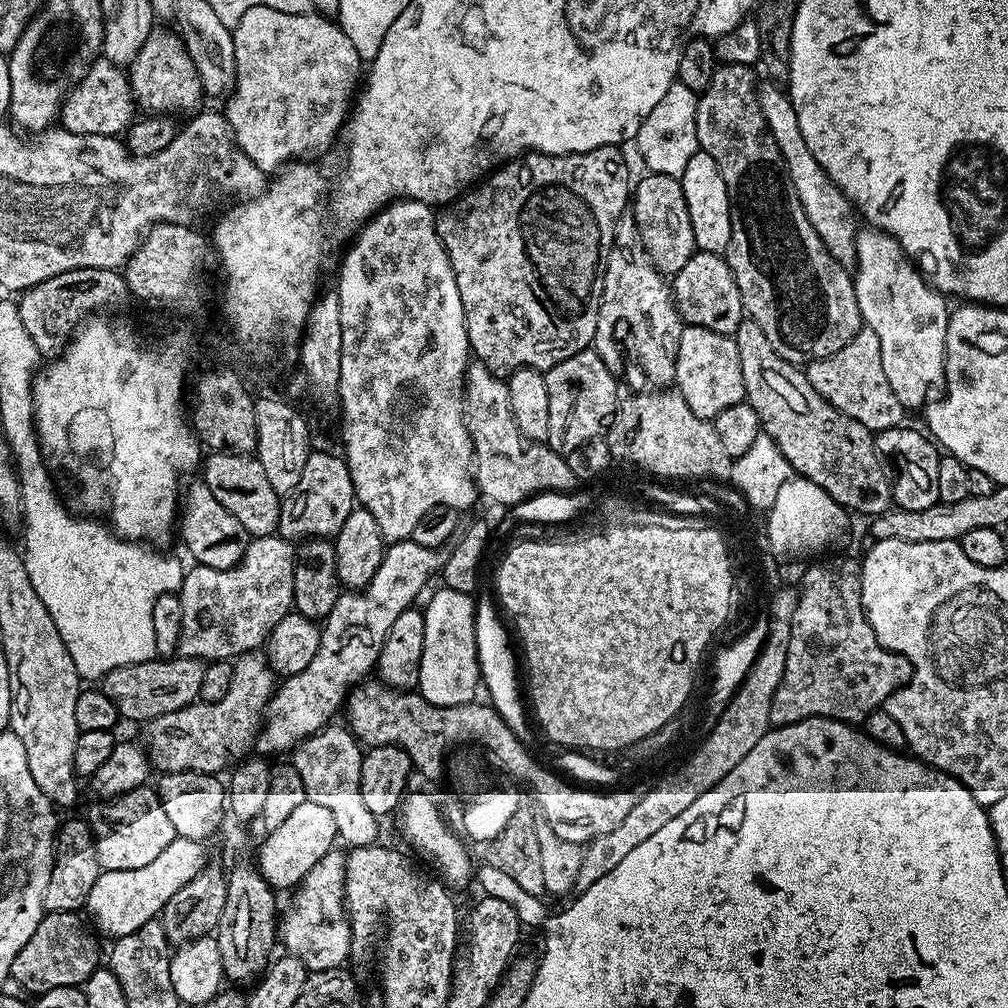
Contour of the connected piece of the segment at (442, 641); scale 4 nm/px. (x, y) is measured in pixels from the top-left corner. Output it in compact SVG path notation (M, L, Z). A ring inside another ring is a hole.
M440 586L422 608L426 622L426 642L422 642L420 683L418 691L426 702L442 706L462 706L477 699L476 687L481 687L480 662L476 656L476 604L467 592Z

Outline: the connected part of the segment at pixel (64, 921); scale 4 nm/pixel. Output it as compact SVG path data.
M45 911L42 922L34 934L30 934L30 942L18 950L18 958L12 963L11 979L17 980L26 991L39 994L46 990L54 990L62 986L75 988L101 967L102 952L96 945L93 929L79 920L76 912Z

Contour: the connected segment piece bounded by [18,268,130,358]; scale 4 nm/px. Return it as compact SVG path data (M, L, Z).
M75 268L35 284L19 297L18 303L22 323L41 357L55 358L63 352L85 317L99 313L96 312L99 308L116 308L129 296L128 284L119 271L111 268Z

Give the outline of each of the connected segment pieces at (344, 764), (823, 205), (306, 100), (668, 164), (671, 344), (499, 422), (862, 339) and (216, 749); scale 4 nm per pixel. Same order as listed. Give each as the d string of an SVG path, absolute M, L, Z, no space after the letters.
M336 722L308 736L301 744L297 744L290 756L290 763L302 777L302 786L308 799L318 802L318 806L326 806L330 814L334 814L334 826L341 841L345 840L352 848L364 848L367 844L377 843L376 824L378 818L370 814L364 805L360 793L360 775L362 774L361 745L347 727L339 728Z
M776 82L761 83L758 88L758 102L762 106L762 118L766 118L766 126L774 138L774 146L778 146L782 154L790 186L802 210L806 210L806 218L810 218L810 226L814 226L818 238L822 238L822 246L826 246L828 253L837 262L845 266L855 265L857 213L846 198L846 194L838 190L838 186L834 186L830 174L826 174L826 170L818 166L818 158L810 154L810 146L806 146L806 138L802 138L802 129L798 126L798 114L794 114L794 106L787 91Z
M254 6L254 10L246 10L246 14L242 14L232 29L232 37L236 79L227 97L228 105L222 108L222 115L228 119L238 146L248 155L250 162L254 162L254 166L261 168L265 174L272 174L293 162L316 158L312 156L330 147L332 139L335 136L337 139L344 121L348 119L362 76L358 50L354 50L354 42L346 38L339 23L319 14L290 14L270 6Z
M673 82L670 90L662 94L662 102L658 102L654 110L650 110L646 122L642 122L634 141L634 147L640 151L648 172L657 172L677 178L683 174L686 162L689 162L700 146L696 133L697 99L695 91L688 89L682 83Z
M625 214L616 223L598 310L598 330L594 347L612 373L619 373L624 352L653 380L653 385L668 386L676 379L676 355L682 330L686 327L672 299L669 281L661 276L640 241L636 223Z
M469 363L466 377L466 423L468 432L472 435L474 449L474 479L479 495L496 504L513 506L521 503L529 496L542 492L571 493L578 482L574 474L570 474L567 459L561 453L555 452L544 442L529 442L518 430L514 422L514 414L510 410L510 394L508 385L497 377L485 364Z
M861 327L860 332L854 334L854 338L850 338L850 342L846 342L846 346L842 346L842 350L838 350L838 354L830 354L821 360L813 360L811 364L807 365L806 375L810 386L814 386L814 390L818 390L818 394L822 394L822 398L826 398L826 402L830 402L830 406L834 406L842 414L862 422L862 426L866 426L873 434L882 430L899 428L905 423L906 410L902 406L902 402L898 402L894 390L890 390L890 382L886 382L886 373L882 370L882 346L878 342L878 334L874 334L874 330Z
M250 651L232 664L230 690L218 702L195 702L162 718L147 721L146 751L153 769L161 773L194 771L220 774L231 756L243 757L251 749L264 719L268 699L278 680L263 651Z

